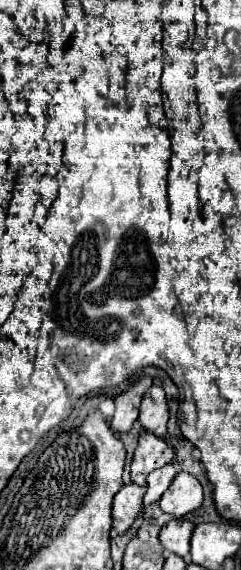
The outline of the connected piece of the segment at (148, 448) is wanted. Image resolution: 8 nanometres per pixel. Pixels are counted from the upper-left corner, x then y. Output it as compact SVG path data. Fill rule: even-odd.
M141 431L139 445L135 449L133 463L131 463L131 481L135 485L145 487L147 485L147 475L151 471L171 463L173 457L175 457L175 453L171 451L171 447L165 441L161 441L153 433Z

